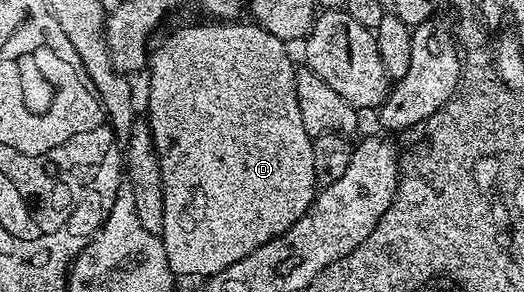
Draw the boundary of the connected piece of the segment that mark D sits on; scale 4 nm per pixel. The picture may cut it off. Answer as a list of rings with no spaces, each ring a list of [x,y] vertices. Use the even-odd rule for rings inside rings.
[[[207,19],[204,25],[183,25],[175,29],[163,41],[159,50],[152,54],[151,90],[147,93],[147,113],[152,136],[167,140],[167,150],[162,150],[161,164],[163,166],[163,198],[165,199],[165,223],[163,224],[163,246],[172,270],[176,274],[204,273],[210,275],[219,273],[225,267],[237,263],[237,259],[245,259],[257,247],[269,243],[274,237],[280,237],[293,223],[304,217],[315,200],[317,184],[315,185],[315,169],[317,173],[317,158],[315,142],[312,134],[301,119],[302,105],[295,90],[295,74],[297,65],[291,62],[287,54],[288,46],[265,31],[257,23],[242,25],[239,19]]]

